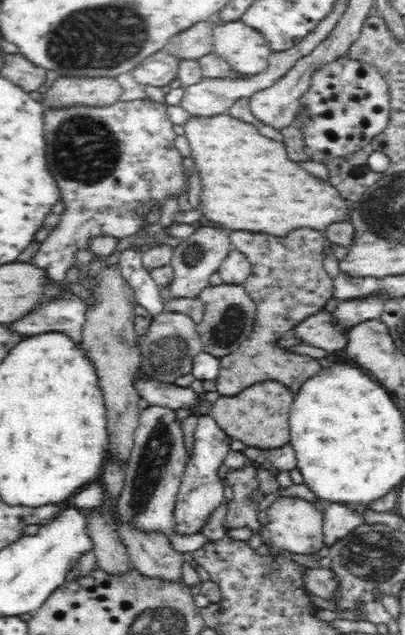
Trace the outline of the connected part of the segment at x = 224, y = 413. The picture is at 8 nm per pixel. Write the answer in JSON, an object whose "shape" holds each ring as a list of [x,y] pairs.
{"shape":[[[264,380],[244,388],[235,396],[220,396],[210,403],[208,415],[214,418],[218,427],[232,440],[238,439],[246,447],[250,445],[266,451],[282,447],[290,441],[289,413],[294,399],[294,395],[284,384],[276,380]]]}

